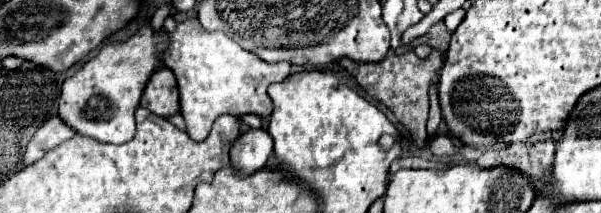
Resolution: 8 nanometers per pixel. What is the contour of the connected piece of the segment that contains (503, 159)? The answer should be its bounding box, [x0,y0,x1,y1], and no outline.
[477,141,555,183]

